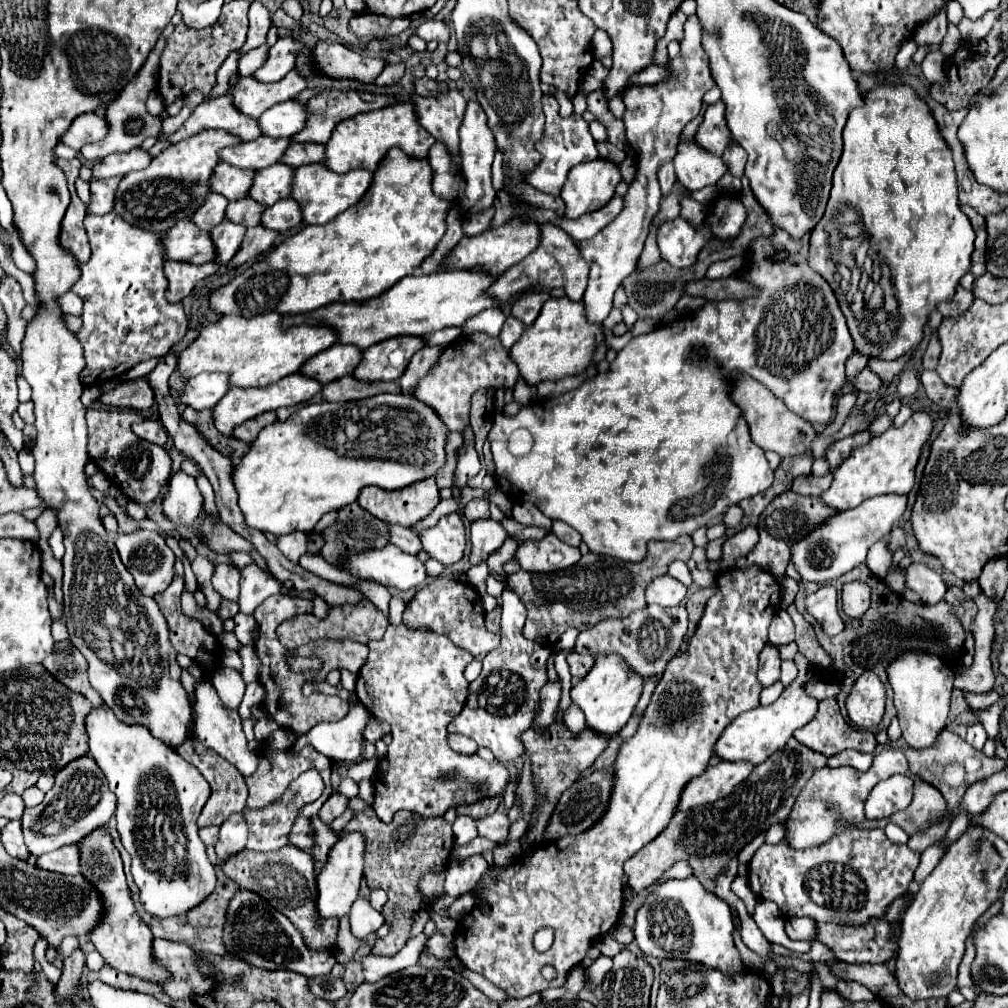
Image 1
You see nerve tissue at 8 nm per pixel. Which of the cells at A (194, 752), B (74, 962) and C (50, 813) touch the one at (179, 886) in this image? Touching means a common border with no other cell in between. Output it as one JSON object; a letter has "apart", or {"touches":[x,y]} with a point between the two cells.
{"A":{"touches":[203,777]},"B":"apart","C":{"touches":[105,779]}}

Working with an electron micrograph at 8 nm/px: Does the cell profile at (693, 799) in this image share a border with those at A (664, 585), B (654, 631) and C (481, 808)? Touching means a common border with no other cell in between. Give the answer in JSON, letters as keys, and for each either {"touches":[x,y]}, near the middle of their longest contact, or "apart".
{"A":"apart","B":"apart","C":"apart"}

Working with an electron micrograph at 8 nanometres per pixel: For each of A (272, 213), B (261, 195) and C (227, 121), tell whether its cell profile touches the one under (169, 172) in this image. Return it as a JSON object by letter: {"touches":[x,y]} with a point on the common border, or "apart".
{"A":"apart","B":"apart","C":{"touches":[208,129]}}

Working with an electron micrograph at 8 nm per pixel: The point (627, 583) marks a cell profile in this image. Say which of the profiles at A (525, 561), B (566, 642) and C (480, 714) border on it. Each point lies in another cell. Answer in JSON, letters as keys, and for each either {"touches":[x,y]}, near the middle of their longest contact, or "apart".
{"A":{"touches":[553,570]},"B":{"touches":[565,631]},"C":{"touches":[526,615]}}

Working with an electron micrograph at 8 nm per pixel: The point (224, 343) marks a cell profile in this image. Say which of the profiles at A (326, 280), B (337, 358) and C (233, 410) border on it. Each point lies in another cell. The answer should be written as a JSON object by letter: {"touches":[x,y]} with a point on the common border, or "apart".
{"A":{"touches":[230,314]},"B":{"touches":[317,354]},"C":{"touches":[267,384]}}

